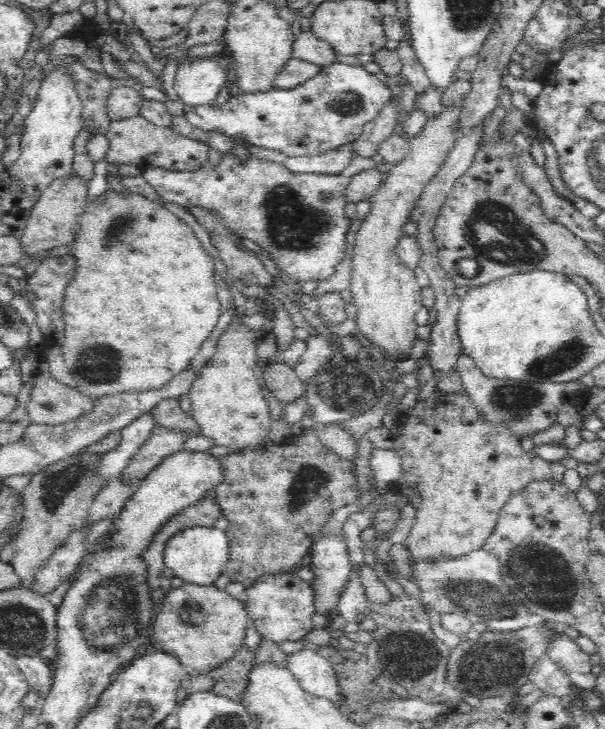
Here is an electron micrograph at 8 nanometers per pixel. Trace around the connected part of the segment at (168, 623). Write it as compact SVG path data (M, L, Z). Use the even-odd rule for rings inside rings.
M185 582L180 588L171 588L159 602L154 624L150 631L150 640L154 647L170 654L176 654L182 664L188 669L188 675L208 673L211 669L224 663L228 658L237 653L238 648L244 643L249 624L248 610L244 602L228 594L226 590L220 590L214 583L208 585L192 584Z

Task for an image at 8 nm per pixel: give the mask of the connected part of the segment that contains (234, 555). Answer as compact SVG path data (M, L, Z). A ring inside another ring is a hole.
M312 430L304 435L296 431L290 440L282 443L268 440L255 447L245 448L242 454L222 459L228 469L225 470L225 481L217 488L213 497L222 507L223 516L230 521L228 530L225 530L230 541L230 554L224 573L234 582L243 583L249 577L255 580L262 574L295 571L307 560L320 527L337 510L356 502L356 479L348 477L338 459L319 446Z

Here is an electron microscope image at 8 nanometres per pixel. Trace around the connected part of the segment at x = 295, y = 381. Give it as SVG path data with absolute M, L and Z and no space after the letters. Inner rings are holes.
M270 361L263 369L266 388L280 404L287 406L305 396L306 383L298 378L297 372L283 362Z

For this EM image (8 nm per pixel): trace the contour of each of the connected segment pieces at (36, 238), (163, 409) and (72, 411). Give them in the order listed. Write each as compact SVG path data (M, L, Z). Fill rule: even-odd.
M69 174L69 176L55 179L43 192L40 201L34 205L30 213L27 225L23 230L20 239L23 258L34 256L42 251L67 246L72 243L76 216L82 211L88 202L88 182L78 176L78 174Z
M179 397L166 398L153 408L157 421L162 426L174 430L185 437L200 436L203 434L201 426L189 413L182 411Z
M38 374L33 382L33 391L28 405L27 421L44 424L66 422L88 412L93 401L84 396L80 389L62 384L53 377Z

